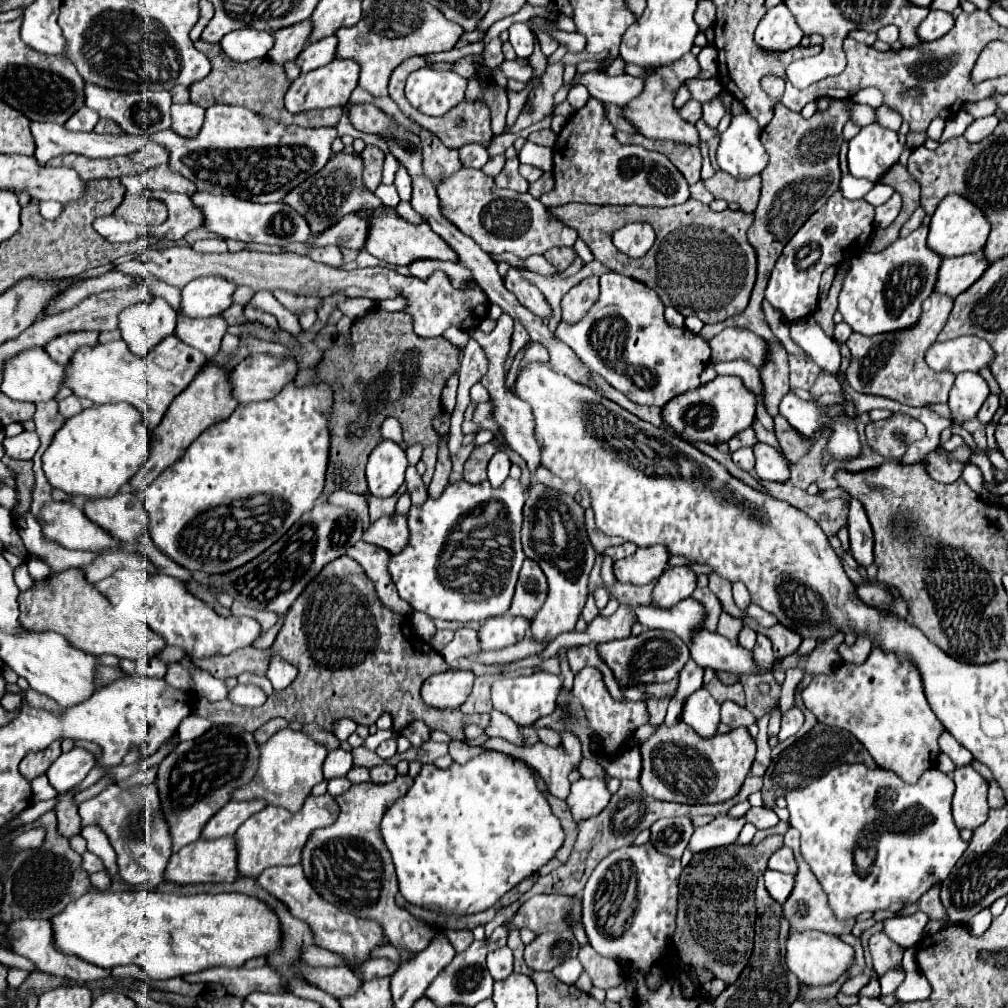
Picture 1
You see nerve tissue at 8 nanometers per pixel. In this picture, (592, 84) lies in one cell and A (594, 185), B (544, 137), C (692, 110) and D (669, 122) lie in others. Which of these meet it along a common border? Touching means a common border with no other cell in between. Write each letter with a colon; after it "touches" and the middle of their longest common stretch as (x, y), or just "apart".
A: touches (597, 99)
B: apart
C: apart
D: touches (638, 95)

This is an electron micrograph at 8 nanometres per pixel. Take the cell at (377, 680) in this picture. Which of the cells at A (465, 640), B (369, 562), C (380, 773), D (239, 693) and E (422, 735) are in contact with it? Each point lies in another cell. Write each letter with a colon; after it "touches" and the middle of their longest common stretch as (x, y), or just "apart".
A: touches (442, 656)
B: touches (375, 588)
C: apart
D: touches (260, 705)
E: touches (417, 720)

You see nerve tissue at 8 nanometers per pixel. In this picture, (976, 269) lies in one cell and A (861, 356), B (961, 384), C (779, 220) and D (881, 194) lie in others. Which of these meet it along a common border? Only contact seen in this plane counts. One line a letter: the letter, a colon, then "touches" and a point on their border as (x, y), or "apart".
A: touches (944, 293)
B: apart
C: apart
D: apart

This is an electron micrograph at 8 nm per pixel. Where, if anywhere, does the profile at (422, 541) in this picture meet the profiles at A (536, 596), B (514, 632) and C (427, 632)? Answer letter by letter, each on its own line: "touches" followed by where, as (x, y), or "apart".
A: touches (515, 585)
B: touches (493, 616)
C: touches (425, 614)

